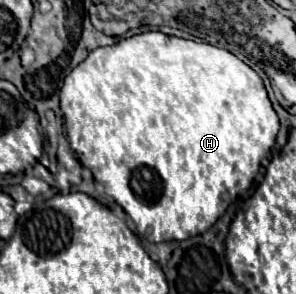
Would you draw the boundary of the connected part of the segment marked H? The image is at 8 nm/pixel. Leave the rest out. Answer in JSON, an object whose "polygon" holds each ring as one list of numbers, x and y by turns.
{"polygon":[[160,31,132,35,110,47,94,49,64,79,64,85,60,89,60,109,64,113,64,125,66,125,66,135,68,135,70,147,76,151,80,163,92,171,94,179,104,187,104,191,110,197,114,197,114,201,132,217,138,233,152,243,162,243,162,241,172,241,172,239,182,241,192,235,200,235,208,227,212,227,216,223,216,219,228,209,228,205,242,191,250,189,250,185,262,165,270,163,272,145,276,141,278,127,280,127,278,115,268,99,264,83,252,67,248,67,244,61,240,61,236,55,232,55,226,49,218,49,218,47,214,47,210,43,202,43,202,41,190,41,190,39,166,35]]}

